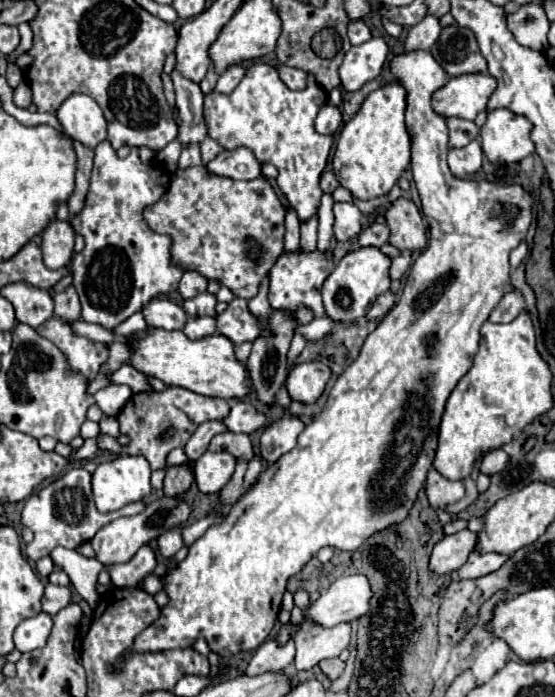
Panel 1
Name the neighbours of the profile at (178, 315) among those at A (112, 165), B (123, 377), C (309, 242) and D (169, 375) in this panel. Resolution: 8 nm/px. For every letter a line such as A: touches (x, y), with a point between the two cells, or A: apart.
A: touches (148, 302)
B: apart
C: apart
D: touches (164, 329)

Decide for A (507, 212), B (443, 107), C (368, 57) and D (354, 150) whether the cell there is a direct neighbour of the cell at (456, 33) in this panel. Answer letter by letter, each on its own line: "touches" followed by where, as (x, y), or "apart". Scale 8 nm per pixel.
A: touches (439, 64)
B: touches (469, 73)
C: apart
D: apart

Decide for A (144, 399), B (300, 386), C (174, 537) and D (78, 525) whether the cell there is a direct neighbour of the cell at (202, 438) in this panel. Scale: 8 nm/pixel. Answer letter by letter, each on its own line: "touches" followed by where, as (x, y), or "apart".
A: touches (198, 425)
B: apart
C: apart
D: apart

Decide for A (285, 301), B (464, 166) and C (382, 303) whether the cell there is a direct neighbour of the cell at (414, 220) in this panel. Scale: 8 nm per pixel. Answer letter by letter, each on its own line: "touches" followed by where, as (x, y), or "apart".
A: apart
B: apart
C: apart

